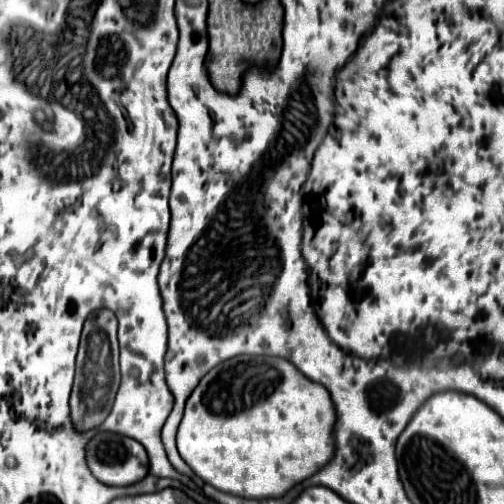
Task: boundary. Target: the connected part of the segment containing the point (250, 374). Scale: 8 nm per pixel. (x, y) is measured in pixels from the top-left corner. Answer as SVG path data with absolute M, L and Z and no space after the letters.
M238 355L208 371L190 395L178 427L178 453L204 483L218 491L245 499L279 498L328 461L334 421L330 393L306 379L292 363L282 357Z

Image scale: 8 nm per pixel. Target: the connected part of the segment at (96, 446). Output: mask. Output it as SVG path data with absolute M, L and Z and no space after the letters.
M98 433L96 437L92 437L86 445L86 463L88 463L88 469L92 471L92 475L106 483L106 485L132 485L132 483L138 483L140 479L144 479L148 475L148 453L146 449L130 439L130 437L124 437L124 435L118 435L118 433Z

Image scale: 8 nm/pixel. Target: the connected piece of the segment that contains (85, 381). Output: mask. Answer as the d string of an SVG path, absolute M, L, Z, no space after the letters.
M110 309L94 311L82 331L80 349L76 357L76 381L72 389L72 421L76 429L98 427L110 413L114 397L120 387L120 363L118 363L118 319Z

